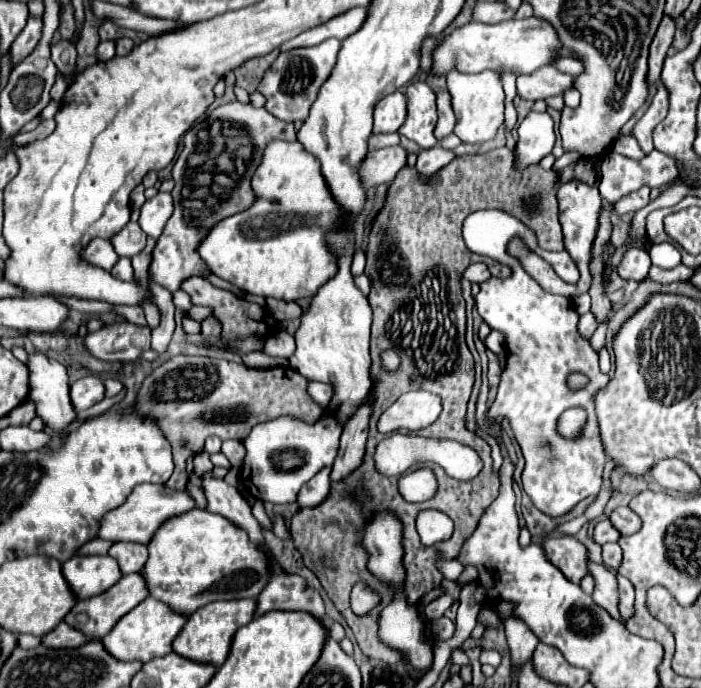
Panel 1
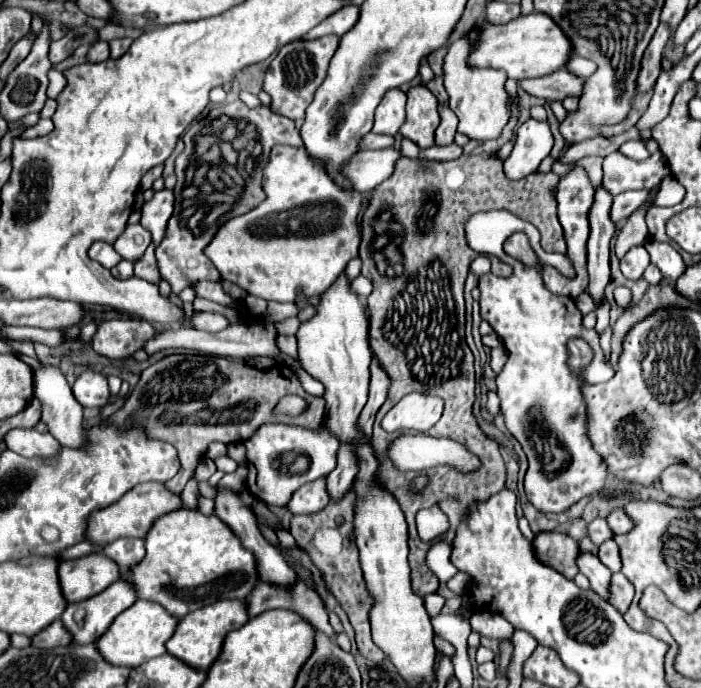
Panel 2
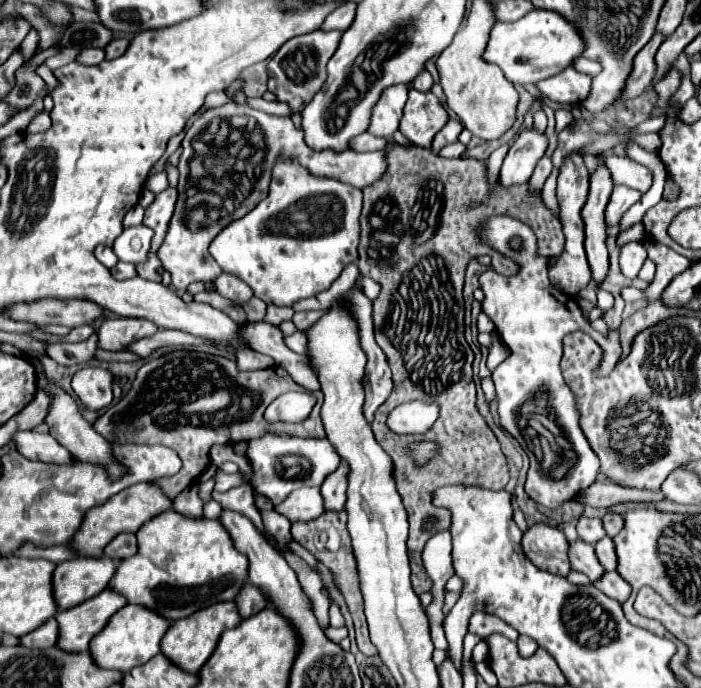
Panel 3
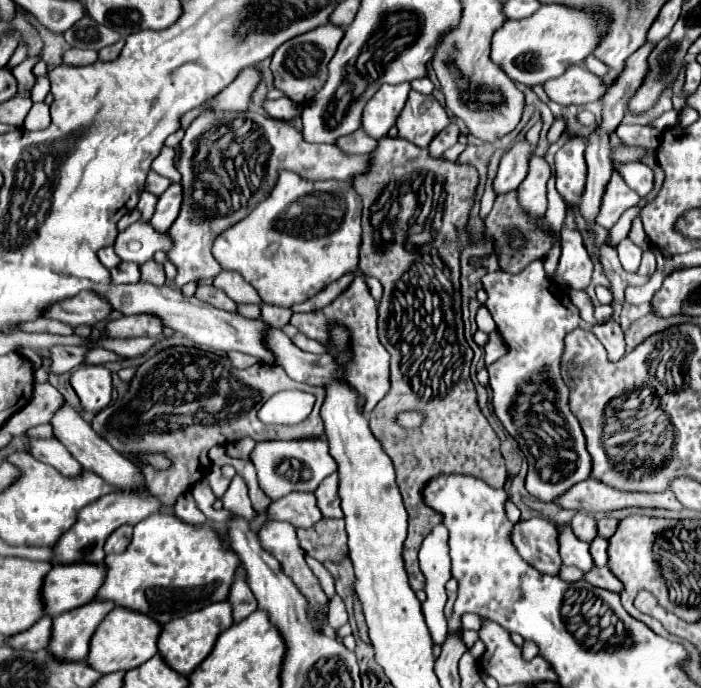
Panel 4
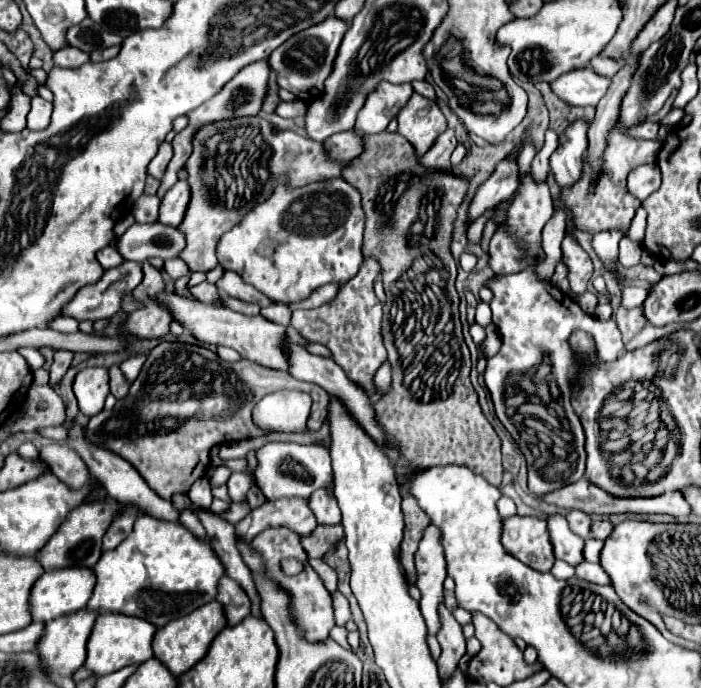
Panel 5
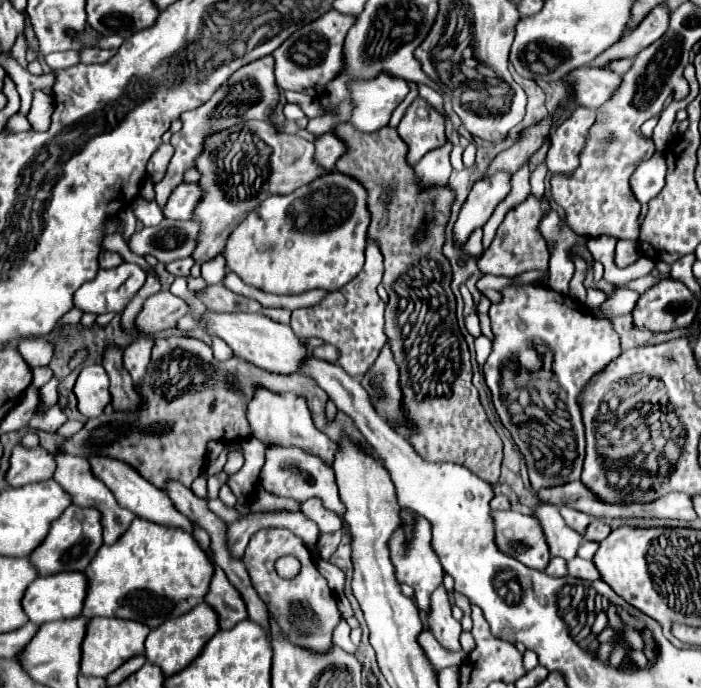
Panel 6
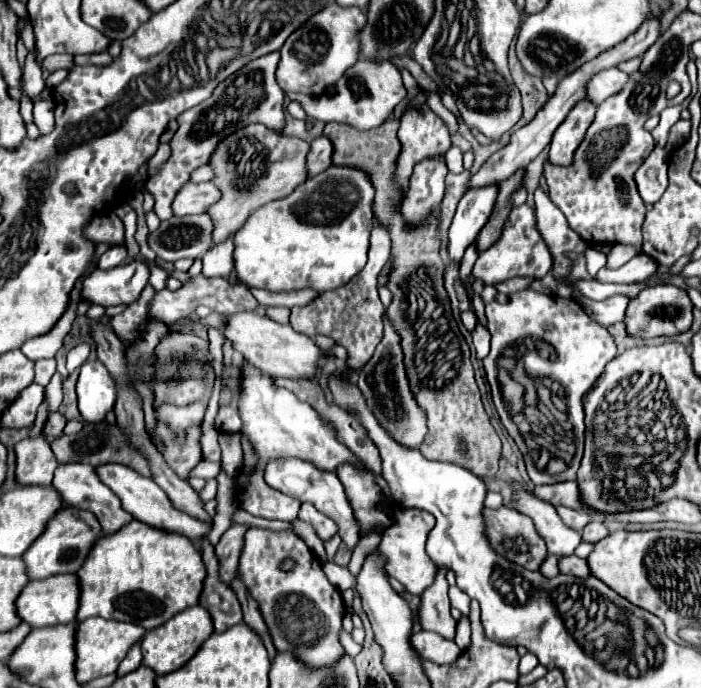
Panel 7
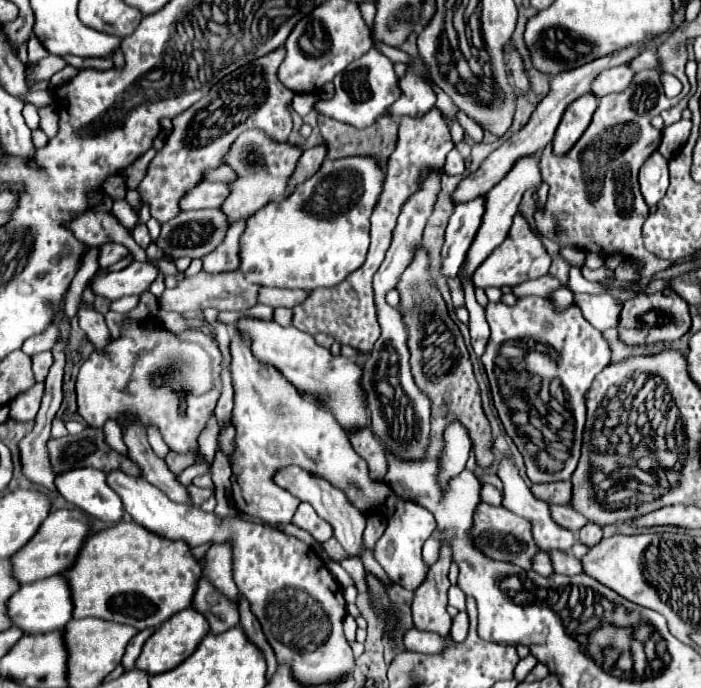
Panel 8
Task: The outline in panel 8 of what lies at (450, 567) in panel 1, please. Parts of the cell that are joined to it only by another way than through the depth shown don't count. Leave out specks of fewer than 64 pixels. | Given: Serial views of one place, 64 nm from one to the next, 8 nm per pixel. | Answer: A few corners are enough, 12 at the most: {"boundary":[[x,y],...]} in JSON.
{"boundary":[[232,336],[236,510],[290,522],[272,472],[336,480],[388,526],[374,556],[396,584],[426,580],[432,512],[368,476],[328,410]]}

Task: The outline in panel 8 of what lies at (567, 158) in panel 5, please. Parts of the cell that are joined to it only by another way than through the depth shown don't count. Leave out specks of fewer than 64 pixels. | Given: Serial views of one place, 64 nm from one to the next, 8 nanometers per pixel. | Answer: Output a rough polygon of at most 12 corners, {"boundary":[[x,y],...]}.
{"boundary":[[592,94],[568,106],[552,140],[564,156],[588,128],[598,100]]}

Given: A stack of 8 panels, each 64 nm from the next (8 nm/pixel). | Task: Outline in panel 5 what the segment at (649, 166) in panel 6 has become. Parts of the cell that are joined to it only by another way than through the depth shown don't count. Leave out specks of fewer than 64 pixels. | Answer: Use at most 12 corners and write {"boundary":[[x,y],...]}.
{"boundary":[[642,164],[628,172],[628,190],[646,200],[660,188],[660,168]]}

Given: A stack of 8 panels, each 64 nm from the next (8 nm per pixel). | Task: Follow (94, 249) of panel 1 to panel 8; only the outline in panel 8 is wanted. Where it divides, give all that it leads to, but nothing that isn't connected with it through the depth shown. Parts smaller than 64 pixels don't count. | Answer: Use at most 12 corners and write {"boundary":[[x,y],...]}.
{"boundary":[[116,242],[100,246],[100,268],[116,264],[128,248]]}

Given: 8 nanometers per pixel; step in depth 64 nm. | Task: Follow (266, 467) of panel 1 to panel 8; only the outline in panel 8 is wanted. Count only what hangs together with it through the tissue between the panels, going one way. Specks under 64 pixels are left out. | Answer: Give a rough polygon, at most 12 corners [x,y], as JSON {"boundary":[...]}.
{"boundary":[[284,466],[274,482],[332,524],[350,556],[392,584],[362,546],[366,516],[344,490],[300,466]]}

